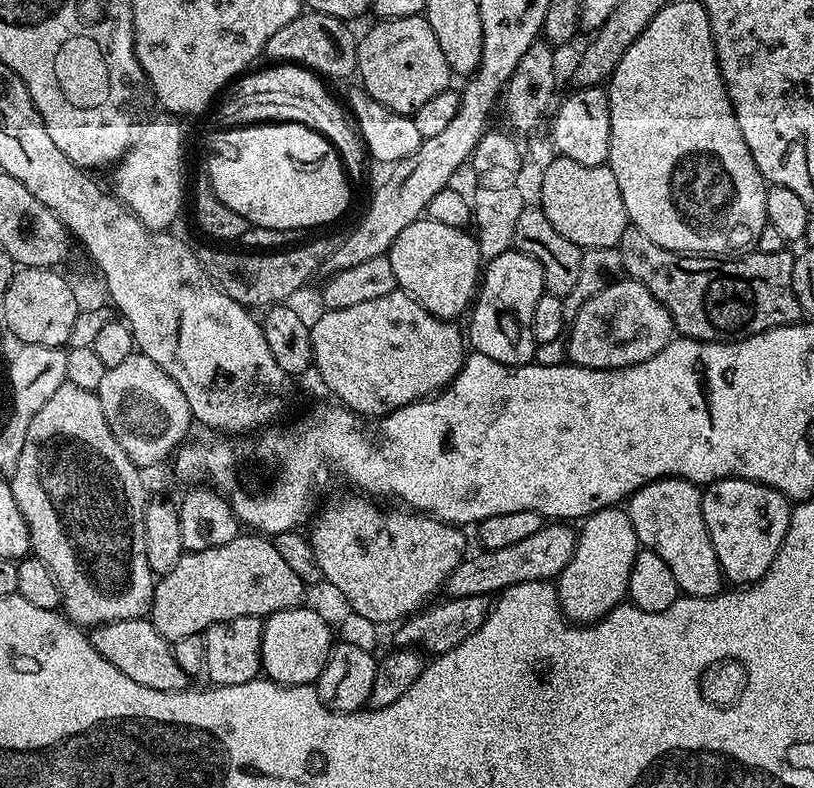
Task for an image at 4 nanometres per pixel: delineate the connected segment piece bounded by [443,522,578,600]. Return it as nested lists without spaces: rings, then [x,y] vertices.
[[[548,522],[538,530],[538,534],[530,534],[530,538],[523,542],[514,542],[514,546],[502,546],[502,550],[480,550],[477,556],[465,555],[460,565],[448,576],[443,591],[451,598],[465,600],[471,596],[491,597],[522,582],[555,581],[574,554],[577,533],[577,529],[567,523]]]

